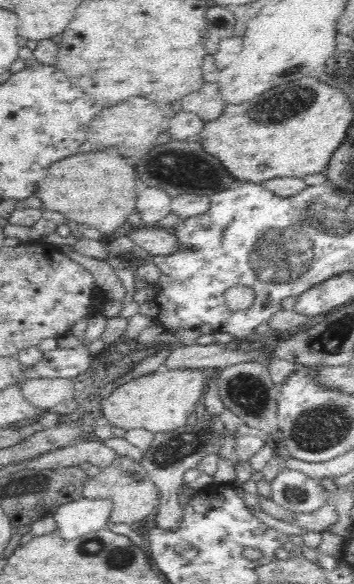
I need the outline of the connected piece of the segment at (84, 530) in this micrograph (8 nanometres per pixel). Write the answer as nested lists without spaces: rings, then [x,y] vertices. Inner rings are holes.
[[[78,498],[60,505],[53,517],[62,536],[68,540],[75,540],[106,529],[111,515],[112,501]]]

